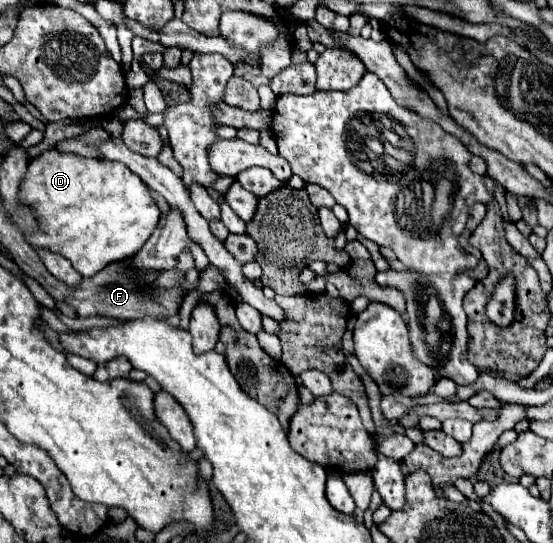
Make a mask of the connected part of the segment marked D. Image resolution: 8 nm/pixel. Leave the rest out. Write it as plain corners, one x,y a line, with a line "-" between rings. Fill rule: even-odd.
48,150
30,162
26,178
20,186
20,200
34,208
42,220
40,232
46,234
42,236
34,232
26,240
32,246
38,244
52,252
60,252
82,276
94,276
112,262
132,258
156,230
162,214
150,196
150,188
126,164
104,158
84,158
80,154
66,154
60,150

